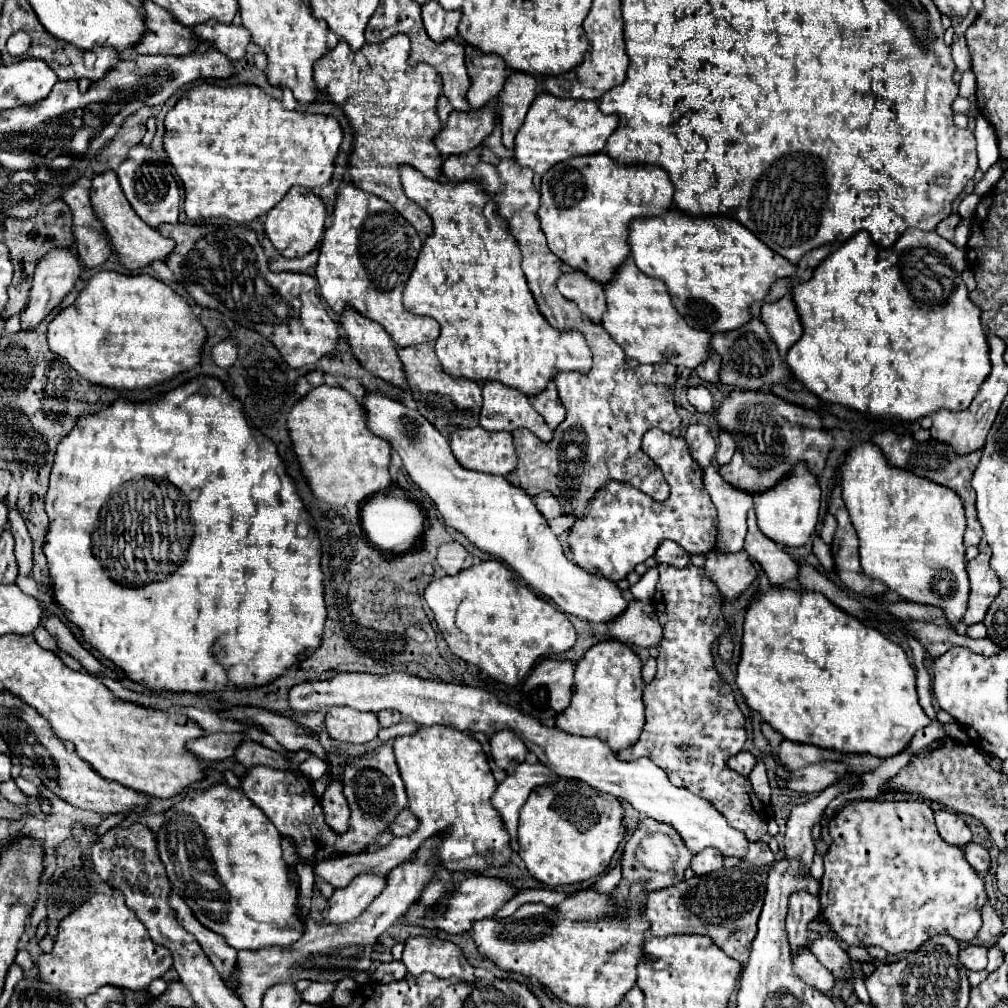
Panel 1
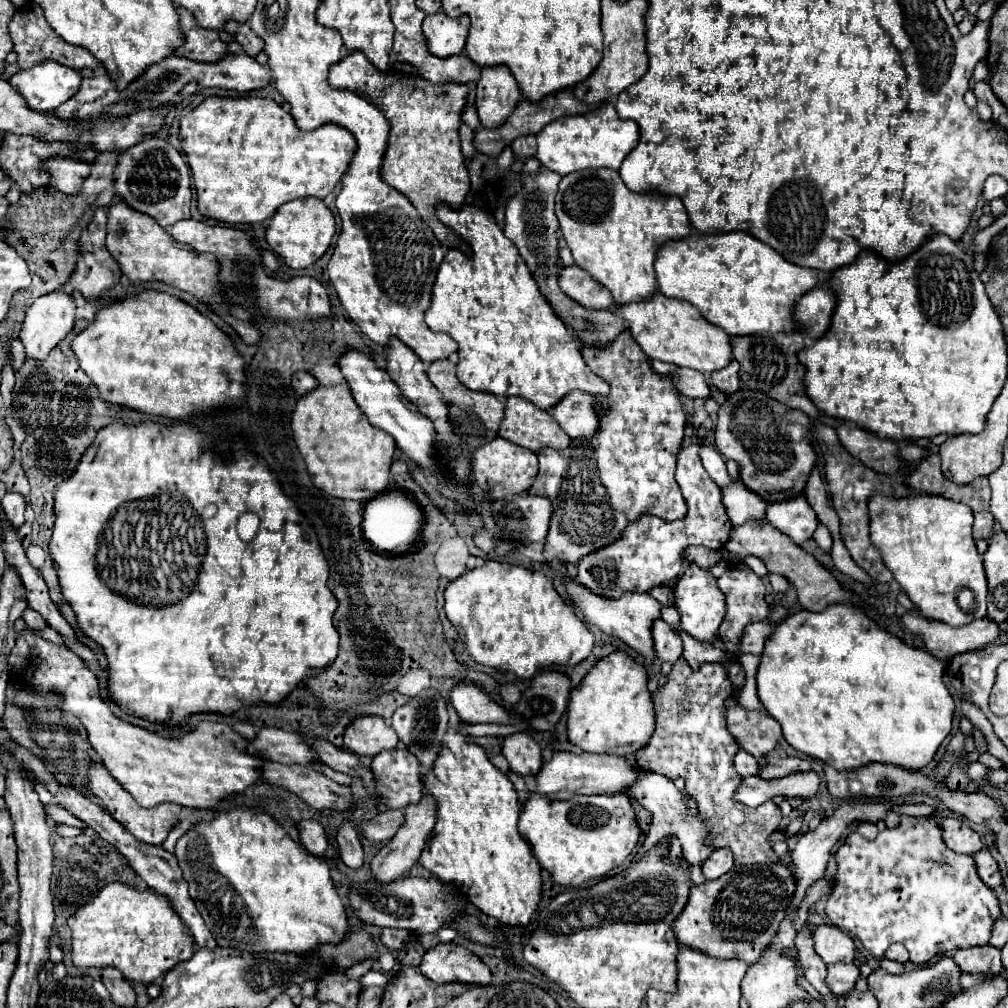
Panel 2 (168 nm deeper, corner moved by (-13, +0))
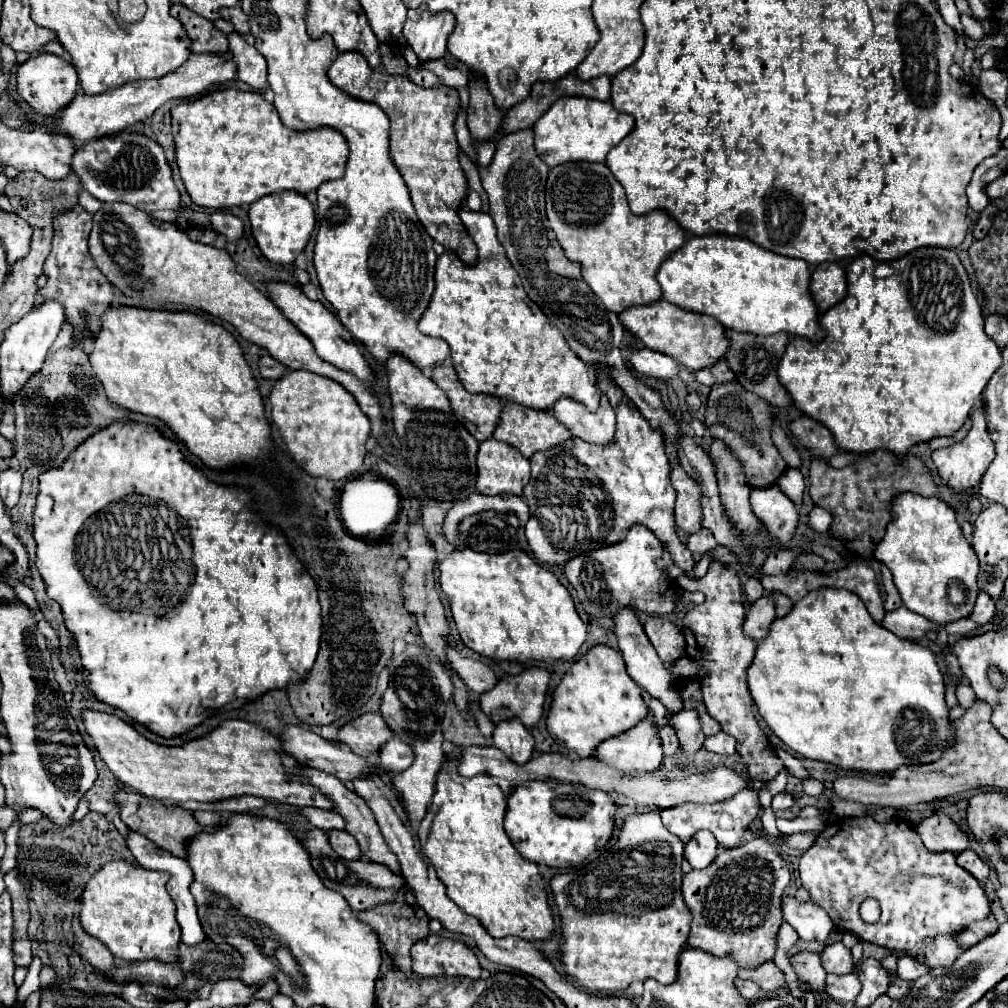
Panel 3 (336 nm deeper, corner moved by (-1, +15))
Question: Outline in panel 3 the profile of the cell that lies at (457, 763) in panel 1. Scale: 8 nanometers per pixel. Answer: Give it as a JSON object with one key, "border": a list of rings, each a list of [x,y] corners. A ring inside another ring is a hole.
{"border":[[[448,760],[444,768],[438,772],[436,792],[432,802],[426,810],[426,816],[420,824],[418,838],[422,844],[424,854],[434,864],[438,878],[446,886],[446,894],[466,912],[480,920],[480,924],[490,932],[494,938],[518,936],[528,942],[542,942],[552,938],[554,914],[548,906],[546,886],[538,872],[536,862],[524,860],[518,850],[512,846],[510,838],[504,832],[504,812],[506,812],[506,796],[496,784],[492,776],[478,774],[474,778],[462,778],[456,772],[458,760]]]}

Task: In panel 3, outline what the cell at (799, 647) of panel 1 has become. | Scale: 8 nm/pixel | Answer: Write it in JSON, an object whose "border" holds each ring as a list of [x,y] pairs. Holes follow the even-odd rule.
{"border":[[[820,588],[808,592],[800,602],[796,602],[790,610],[788,616],[776,618],[768,638],[764,638],[758,648],[752,666],[748,668],[748,688],[752,692],[752,698],[758,706],[760,716],[766,720],[770,730],[794,752],[798,752],[804,758],[812,760],[822,760],[828,764],[834,764],[836,768],[842,770],[854,770],[854,772],[870,772],[870,774],[892,774],[900,766],[912,766],[912,764],[930,764],[940,754],[944,754],[944,748],[954,744],[954,730],[950,726],[950,714],[944,702],[944,676],[936,664],[936,656],[930,648],[920,646],[910,640],[902,640],[876,624],[868,610],[864,608],[864,602],[848,592],[848,590],[838,590],[838,588]]]}

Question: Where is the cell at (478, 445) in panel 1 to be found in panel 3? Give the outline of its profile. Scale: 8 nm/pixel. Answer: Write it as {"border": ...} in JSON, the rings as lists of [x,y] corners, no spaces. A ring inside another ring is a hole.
{"border":[[[494,438],[480,442],[476,464],[476,490],[486,496],[522,496],[522,490],[530,480],[530,462],[516,448]]]}

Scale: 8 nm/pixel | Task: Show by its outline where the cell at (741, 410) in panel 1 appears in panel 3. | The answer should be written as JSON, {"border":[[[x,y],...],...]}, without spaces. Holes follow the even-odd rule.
{"border":[[[738,382],[712,386],[704,426],[710,430],[712,436],[726,442],[730,450],[738,456],[744,466],[746,480],[752,488],[768,488],[786,472],[788,466],[770,440],[772,416],[768,404],[762,398],[752,396],[752,392],[746,392]]]}

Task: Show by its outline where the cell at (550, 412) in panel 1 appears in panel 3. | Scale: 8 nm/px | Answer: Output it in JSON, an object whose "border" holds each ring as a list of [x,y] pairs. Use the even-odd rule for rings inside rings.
{"border":[[[602,396],[596,414],[588,412],[582,404],[568,398],[560,398],[554,404],[552,414],[572,432],[572,436],[588,444],[612,444],[614,440],[614,432],[616,432],[614,410],[606,396]]]}

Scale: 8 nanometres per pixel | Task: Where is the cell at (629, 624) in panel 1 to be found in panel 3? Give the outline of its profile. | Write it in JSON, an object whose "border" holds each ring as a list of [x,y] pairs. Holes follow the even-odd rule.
{"border":[[[650,616],[644,624],[644,632],[664,662],[676,662],[686,654],[686,638],[676,622],[664,616]]]}

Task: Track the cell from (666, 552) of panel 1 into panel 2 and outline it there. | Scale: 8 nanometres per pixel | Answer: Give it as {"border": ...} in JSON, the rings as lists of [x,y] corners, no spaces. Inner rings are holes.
{"border":[[[688,547],[682,557],[684,557],[686,563],[694,563],[700,569],[710,569],[712,565],[722,561],[720,551],[712,551],[712,549],[706,549],[706,547]]]}

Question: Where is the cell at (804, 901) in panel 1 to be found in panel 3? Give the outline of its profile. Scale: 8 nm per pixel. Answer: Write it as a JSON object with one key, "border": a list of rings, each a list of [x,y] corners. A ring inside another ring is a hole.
{"border":[[[800,952],[798,956],[790,958],[798,978],[812,990],[824,990],[824,980],[826,980],[826,972],[820,964],[820,954],[814,952]]]}

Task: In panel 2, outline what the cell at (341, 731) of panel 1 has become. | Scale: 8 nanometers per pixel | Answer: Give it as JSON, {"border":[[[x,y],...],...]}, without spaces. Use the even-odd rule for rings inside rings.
{"border":[[[364,715],[346,727],[344,745],[362,757],[374,757],[384,749],[394,749],[398,735],[382,717]]]}

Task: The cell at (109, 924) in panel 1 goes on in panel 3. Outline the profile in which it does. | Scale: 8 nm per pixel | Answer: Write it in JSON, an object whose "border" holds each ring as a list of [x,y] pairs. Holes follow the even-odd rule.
{"border":[[[126,860],[108,862],[104,864],[88,882],[80,896],[80,922],[84,930],[104,942],[110,952],[124,960],[162,960],[162,962],[176,962],[176,944],[180,944],[180,926],[176,922],[176,908],[172,904],[170,894],[166,892],[168,874],[166,872],[152,872],[138,864],[130,864]]]}

